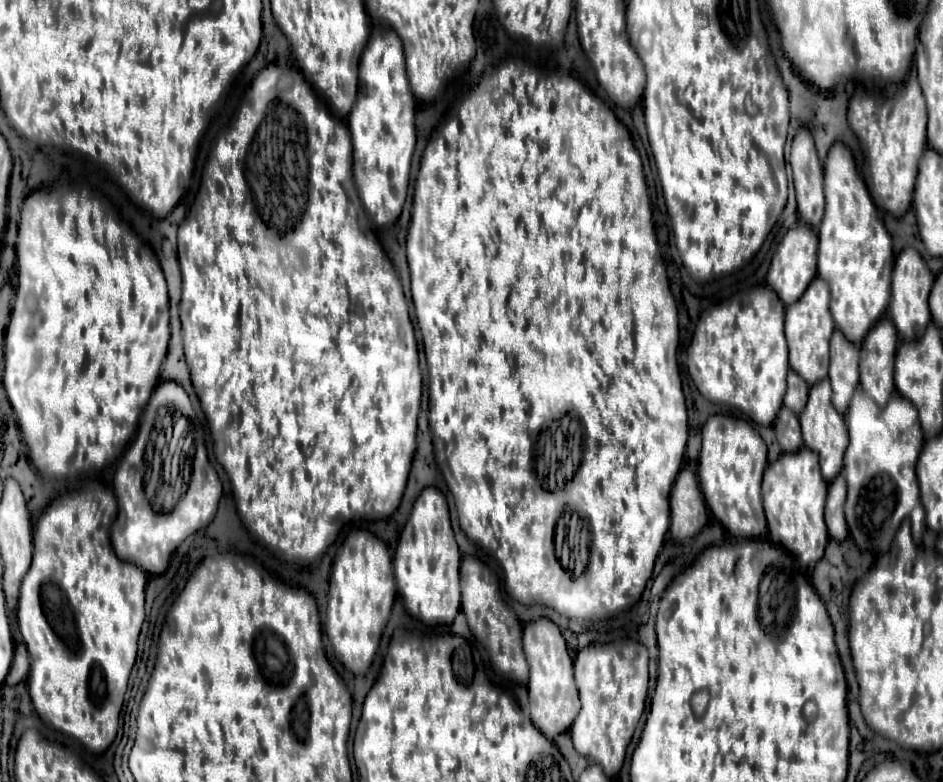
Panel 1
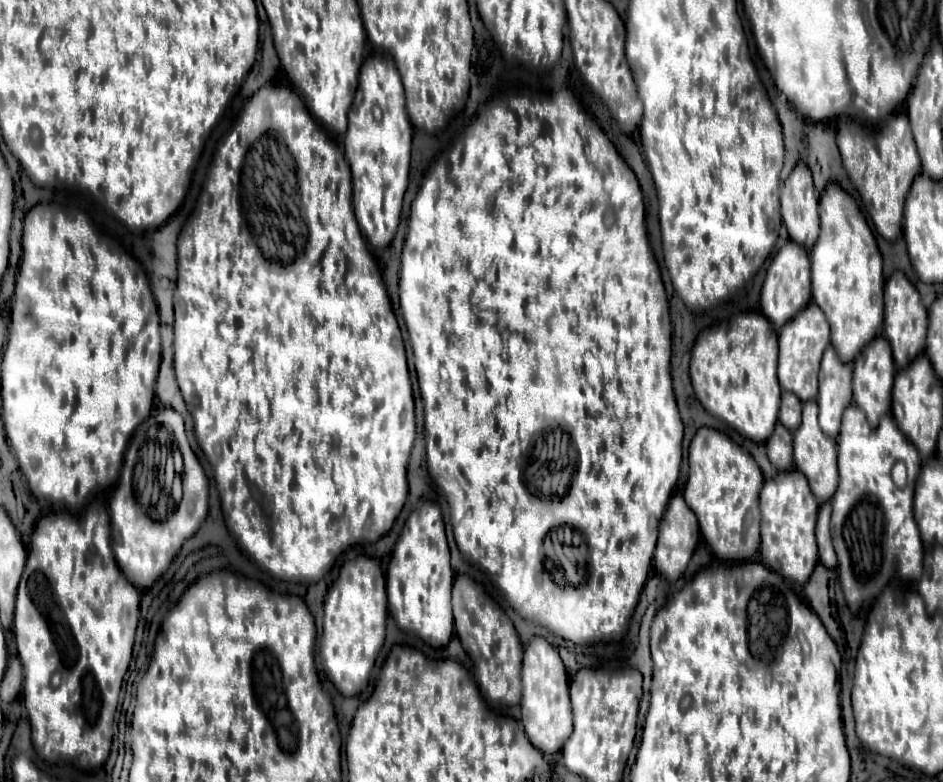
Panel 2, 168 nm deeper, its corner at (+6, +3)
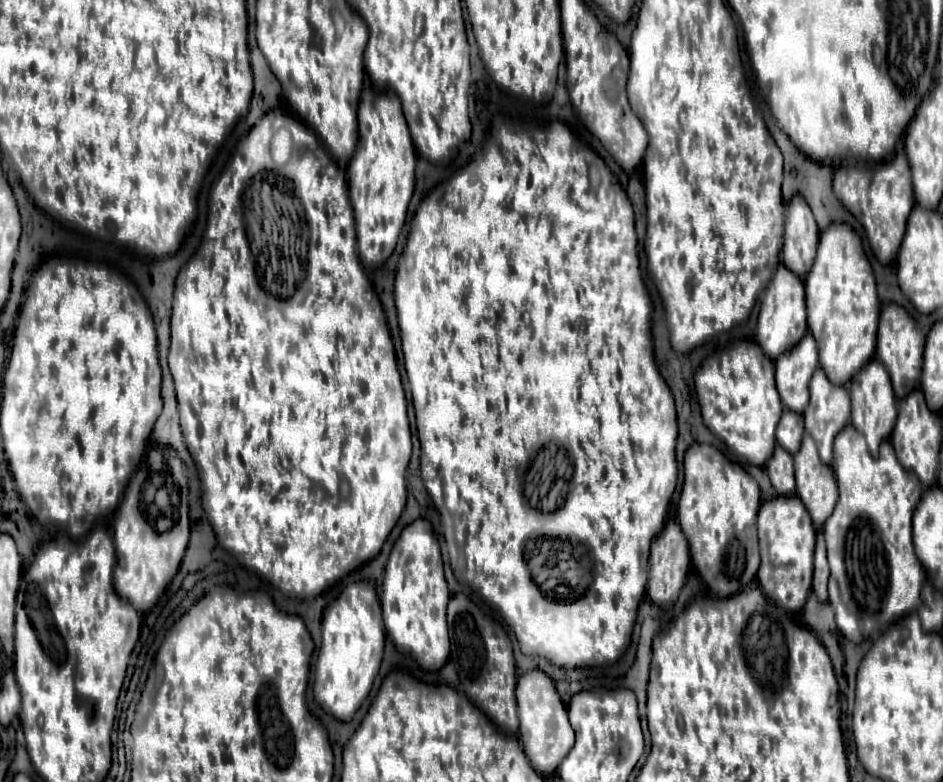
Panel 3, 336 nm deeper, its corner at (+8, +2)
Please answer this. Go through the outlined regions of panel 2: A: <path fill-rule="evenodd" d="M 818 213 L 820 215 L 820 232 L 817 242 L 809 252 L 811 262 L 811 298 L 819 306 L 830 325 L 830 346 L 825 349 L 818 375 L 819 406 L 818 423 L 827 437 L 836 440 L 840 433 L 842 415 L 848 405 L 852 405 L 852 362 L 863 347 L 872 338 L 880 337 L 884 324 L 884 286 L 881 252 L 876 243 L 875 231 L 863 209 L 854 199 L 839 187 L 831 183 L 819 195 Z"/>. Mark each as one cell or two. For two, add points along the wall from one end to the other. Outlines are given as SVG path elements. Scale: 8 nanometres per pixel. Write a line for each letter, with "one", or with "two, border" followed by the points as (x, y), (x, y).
A: two, border (830, 346), (842, 362), (851, 363)

